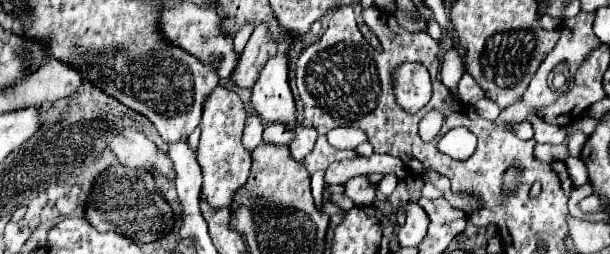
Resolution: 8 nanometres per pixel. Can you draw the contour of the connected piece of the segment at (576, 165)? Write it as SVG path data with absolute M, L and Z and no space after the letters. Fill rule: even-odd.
M568 157L568 175L572 179L574 185L584 185L588 183L588 171L586 171L586 165L580 161L580 159L574 159L574 157Z

